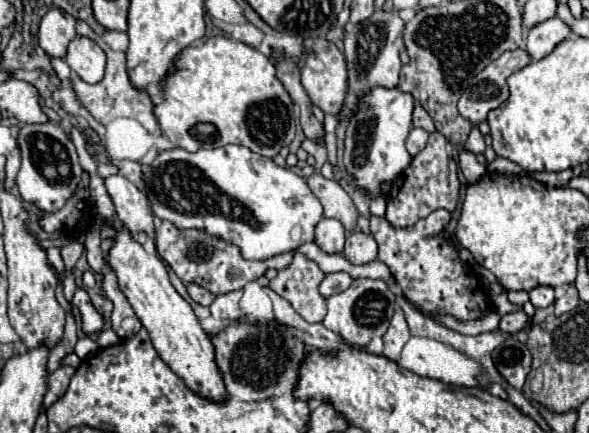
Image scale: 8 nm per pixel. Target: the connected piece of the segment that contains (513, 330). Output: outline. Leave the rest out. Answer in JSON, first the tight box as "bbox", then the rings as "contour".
{"bbox":[499,310,527,334],"contour":[[[523,310],[519,312],[513,312],[513,314],[507,314],[501,318],[501,324],[499,324],[499,330],[501,332],[507,332],[507,334],[517,334],[519,330],[525,328],[525,322],[527,322],[527,316]]]}

